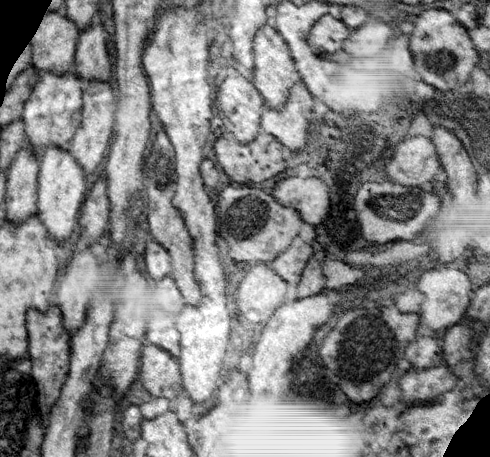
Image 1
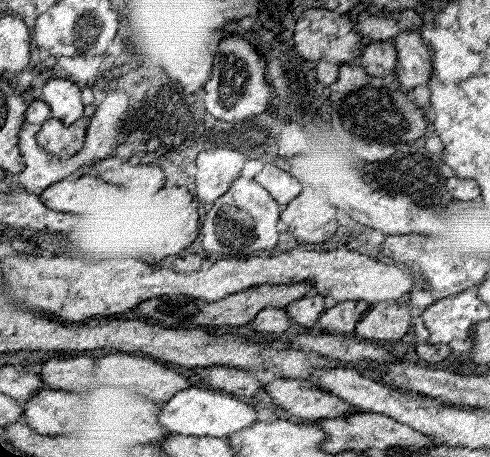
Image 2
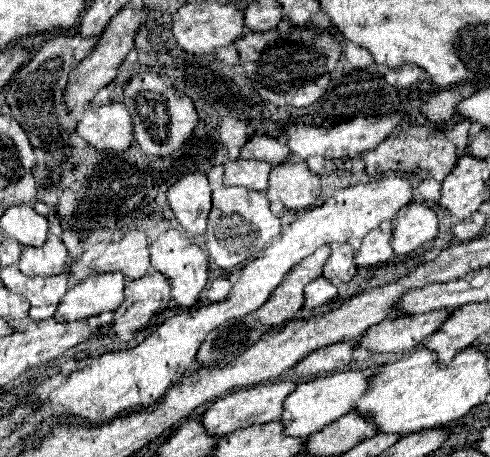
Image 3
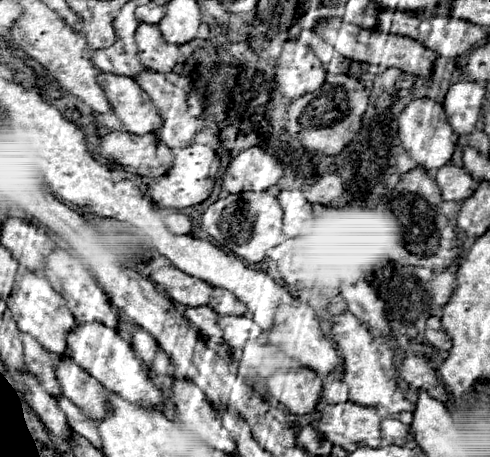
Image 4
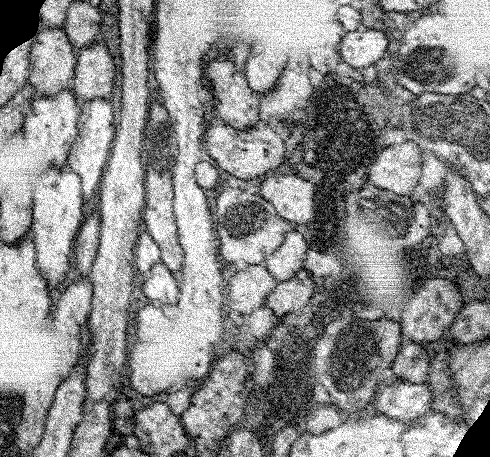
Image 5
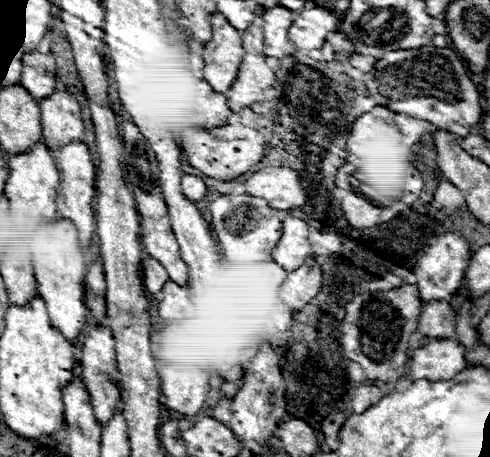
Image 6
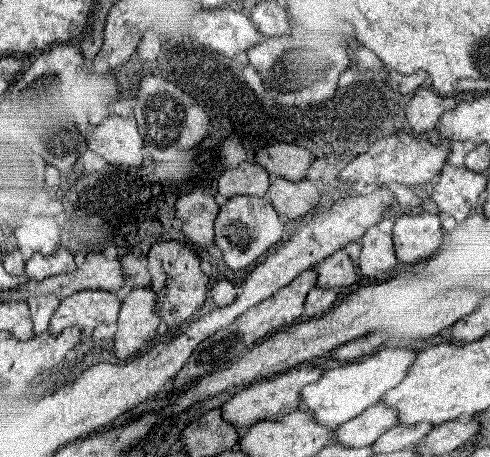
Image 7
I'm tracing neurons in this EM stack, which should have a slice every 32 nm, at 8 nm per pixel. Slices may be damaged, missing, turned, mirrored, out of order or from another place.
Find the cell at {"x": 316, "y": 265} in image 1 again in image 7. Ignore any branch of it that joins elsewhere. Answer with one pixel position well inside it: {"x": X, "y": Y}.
{"x": 285, "y": 160}

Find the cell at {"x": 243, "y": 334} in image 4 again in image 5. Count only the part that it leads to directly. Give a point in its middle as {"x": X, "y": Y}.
{"x": 159, "y": 285}

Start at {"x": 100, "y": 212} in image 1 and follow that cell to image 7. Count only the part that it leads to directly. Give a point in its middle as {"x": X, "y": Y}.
{"x": 366, "y": 346}

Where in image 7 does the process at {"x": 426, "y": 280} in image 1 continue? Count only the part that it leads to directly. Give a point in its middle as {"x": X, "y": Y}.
{"x": 222, "y": 30}

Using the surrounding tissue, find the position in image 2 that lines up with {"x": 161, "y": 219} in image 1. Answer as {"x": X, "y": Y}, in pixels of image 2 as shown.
{"x": 231, "y": 311}

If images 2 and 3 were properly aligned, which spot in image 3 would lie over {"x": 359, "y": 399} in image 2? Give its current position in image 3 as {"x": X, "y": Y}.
{"x": 435, "y": 306}

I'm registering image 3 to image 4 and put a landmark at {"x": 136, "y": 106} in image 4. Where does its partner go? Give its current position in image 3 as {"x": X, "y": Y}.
{"x": 95, "y": 295}

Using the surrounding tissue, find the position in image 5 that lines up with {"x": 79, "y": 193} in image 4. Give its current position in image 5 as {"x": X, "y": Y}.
{"x": 167, "y": 78}

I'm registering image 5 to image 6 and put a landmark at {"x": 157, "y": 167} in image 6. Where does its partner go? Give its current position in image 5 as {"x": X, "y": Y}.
{"x": 174, "y": 148}

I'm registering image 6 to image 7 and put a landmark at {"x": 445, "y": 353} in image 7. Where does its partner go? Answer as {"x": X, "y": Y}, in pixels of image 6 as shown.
{"x": 62, "y": 377}

